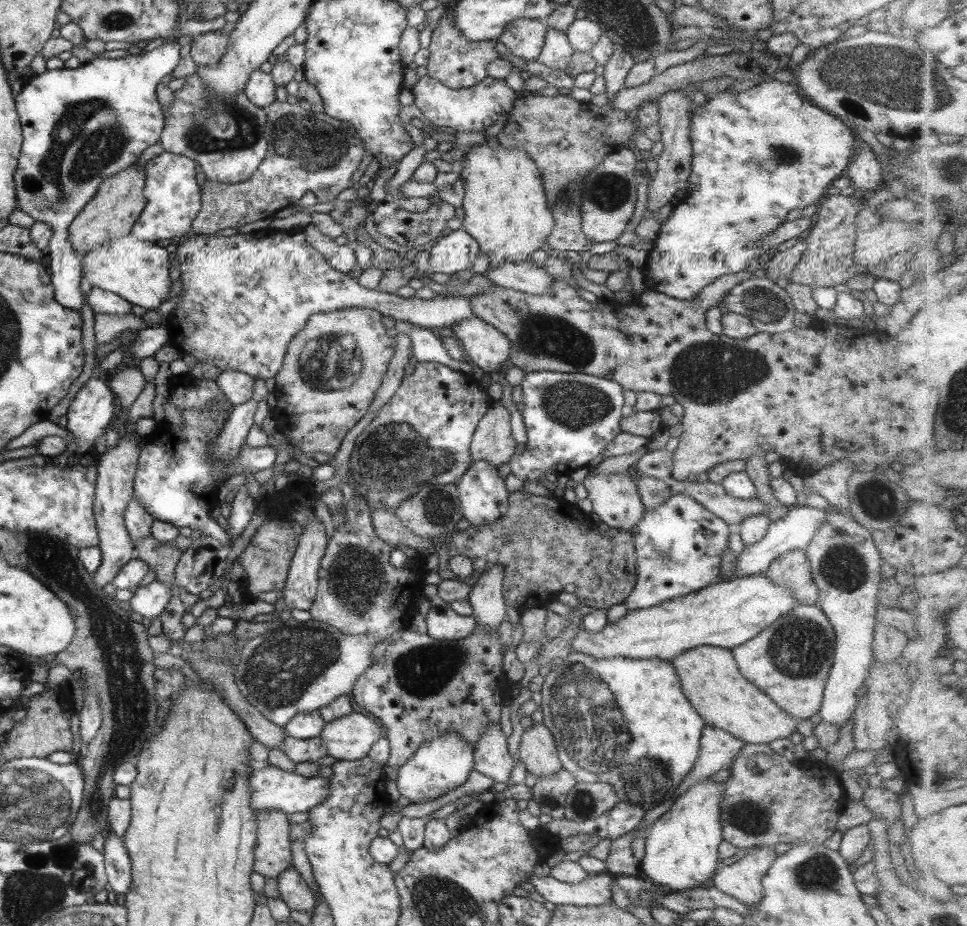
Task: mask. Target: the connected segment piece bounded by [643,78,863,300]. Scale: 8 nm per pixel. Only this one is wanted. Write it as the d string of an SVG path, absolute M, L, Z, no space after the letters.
M769 78L741 92L719 91L704 104L693 107L690 120L690 140L693 155L691 173L686 182L688 198L682 202L682 206L690 206L690 208L696 208L696 210L676 210L676 212L673 209L671 210L670 218L662 224L661 230L654 241L653 250L649 252L649 258L646 260L646 267L643 270L646 288L660 292L660 294L666 294L666 296L672 296L672 298L678 298L678 300L692 300L705 287L708 287L716 280L722 279L724 275L738 274L745 271L754 274L757 270L764 269L773 256L777 254L777 248L760 248L758 246L760 239L768 237L768 235L776 231L776 228L785 223L786 216L791 210L804 209L818 204L823 194L826 193L826 188L830 184L836 184L845 176L851 158L859 152L861 145L863 145L856 128L853 128L852 125L808 102L794 88L794 85L790 85L790 82L783 83Z

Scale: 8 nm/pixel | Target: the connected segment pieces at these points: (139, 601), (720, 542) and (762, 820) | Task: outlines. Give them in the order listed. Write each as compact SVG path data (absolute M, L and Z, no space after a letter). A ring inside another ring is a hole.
M156 579L150 584L138 587L130 600L130 611L140 618L153 618L160 616L168 601L172 598L171 584Z
M688 495L667 498L659 507L647 509L630 533L635 544L635 588L623 604L628 611L652 608L666 600L686 596L718 583L722 554L728 548L731 527Z
M747 743L734 758L729 769L732 775L723 784L723 793L719 800L720 825L723 838L739 850L777 844L824 844L837 831L840 812L847 801L837 769L808 758L801 763L789 762L784 756L775 754L768 744ZM758 754L766 754L772 758L772 766L766 772L760 772L756 766L750 767L750 760Z

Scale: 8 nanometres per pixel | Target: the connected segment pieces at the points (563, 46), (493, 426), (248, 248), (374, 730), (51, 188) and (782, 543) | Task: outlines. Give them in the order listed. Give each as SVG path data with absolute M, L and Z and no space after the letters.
M550 26L547 29L544 48L536 61L548 68L566 71L574 53L567 34Z
M493 400L474 431L470 449L472 462L487 460L498 468L517 452L516 445L510 430L510 412L500 400Z
M270 227L262 232L254 232L250 234L236 234L235 236L205 236L196 235L193 238L186 238L186 242L177 246L176 253L172 254L172 266L180 269L179 278L182 280L183 289L181 291L182 299L174 307L171 313L167 316L167 330L169 338L169 345L180 349L183 353L190 353L196 360L206 362L206 364L214 364L220 370L241 370L244 374L249 374L255 379L268 380L268 378L275 378L282 368L283 360L288 351L288 344L298 332L302 331L305 324L308 322L308 317L316 313L332 312L333 310L344 309L374 309L378 310L384 316L390 316L396 321L409 322L417 327L426 329L453 326L458 324L461 320L466 320L471 316L475 316L471 308L471 302L466 297L462 296L436 296L433 299L420 299L418 297L402 298L392 293L380 291L380 289L366 289L362 287L358 281L355 281L350 274L344 274L333 270L330 264L319 251L316 251L307 241L303 230L291 229L290 231L276 231Z
M354 711L326 723L319 738L328 750L327 756L336 761L358 761L369 754L381 737L382 727L377 720Z
M177 42L164 43L152 51L138 55L127 55L118 59L98 56L75 69L48 69L25 79L17 96L18 114L23 130L18 170L14 178L18 209L52 229L48 256L51 259L49 273L55 299L78 314L81 313L85 301L80 289L83 265L72 243L68 241L68 228L90 199L94 198L98 187L106 178L133 166L148 146L161 139L165 124L162 106L157 99L157 86L164 76L171 75L176 70L180 62L180 49Z
M806 504L793 506L782 518L771 521L768 532L760 542L745 545L740 557L736 557L736 574L732 578L766 574L772 561L779 556L793 550L805 550L818 529L826 522L828 513L826 509L816 509Z

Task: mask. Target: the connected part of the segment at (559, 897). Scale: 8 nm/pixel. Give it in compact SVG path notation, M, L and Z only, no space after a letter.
M610 873L590 876L578 884L560 882L550 875L540 877L531 874L524 879L532 884L542 898L555 905L598 906L613 902L610 884L615 877Z

